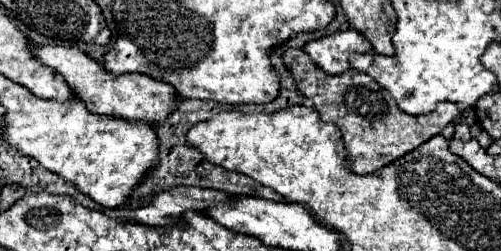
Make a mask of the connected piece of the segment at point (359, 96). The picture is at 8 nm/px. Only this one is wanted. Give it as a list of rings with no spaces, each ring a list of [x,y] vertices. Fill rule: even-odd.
[[[290,48],[288,56],[292,58],[292,68],[298,70],[296,74],[300,78],[294,80],[300,92],[314,102],[314,108],[324,122],[334,122],[340,128],[344,146],[350,156],[348,166],[356,174],[366,176],[370,172],[376,172],[378,168],[384,168],[386,164],[392,164],[406,152],[412,152],[412,148],[418,148],[432,136],[440,134],[446,124],[456,120],[460,114],[458,104],[442,102],[428,116],[410,116],[402,112],[390,92],[386,92],[386,88],[380,88],[368,74],[346,70],[340,76],[330,76],[322,72],[304,50]]]

